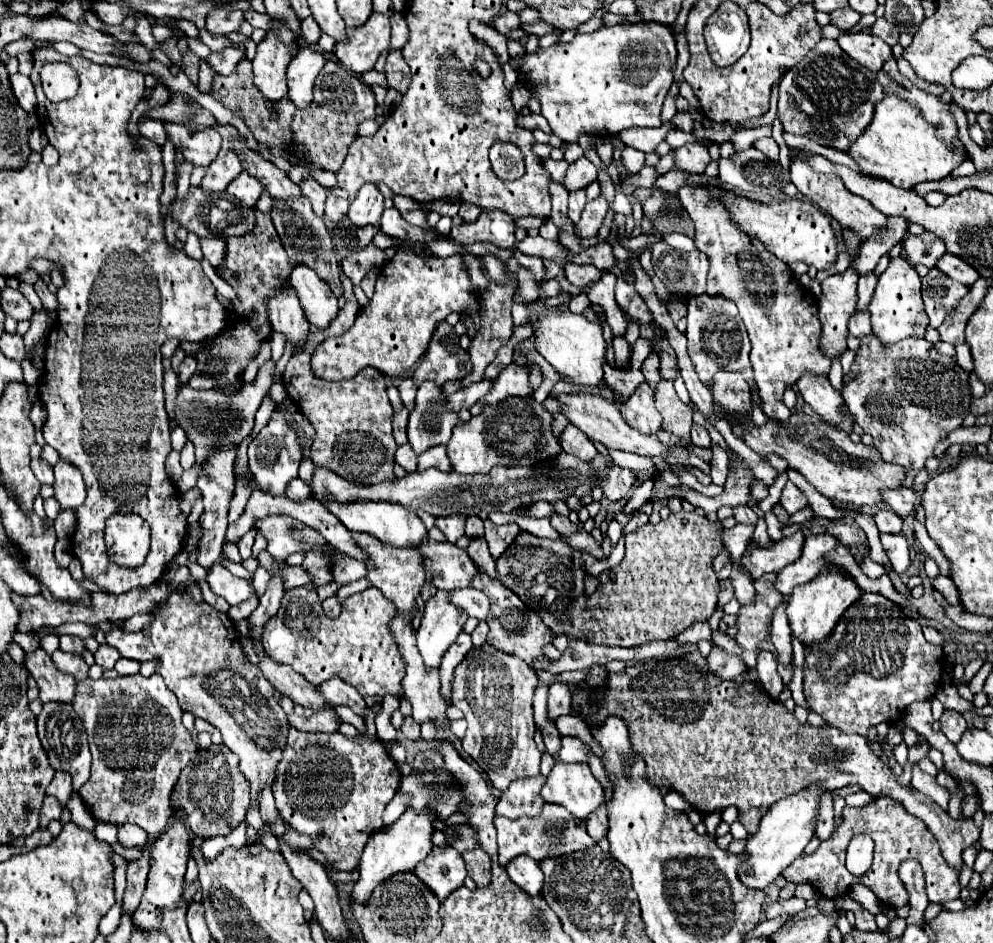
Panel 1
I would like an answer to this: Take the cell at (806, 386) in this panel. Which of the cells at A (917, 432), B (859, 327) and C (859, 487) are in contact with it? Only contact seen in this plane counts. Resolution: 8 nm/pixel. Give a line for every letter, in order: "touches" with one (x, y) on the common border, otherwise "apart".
A: touches (853, 416)
B: apart
C: touches (841, 429)

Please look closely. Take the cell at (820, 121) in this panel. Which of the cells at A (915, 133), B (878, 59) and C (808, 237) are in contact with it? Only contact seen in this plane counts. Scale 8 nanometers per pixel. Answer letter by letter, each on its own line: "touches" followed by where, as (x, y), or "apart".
A: touches (867, 124)
B: touches (854, 58)
C: apart

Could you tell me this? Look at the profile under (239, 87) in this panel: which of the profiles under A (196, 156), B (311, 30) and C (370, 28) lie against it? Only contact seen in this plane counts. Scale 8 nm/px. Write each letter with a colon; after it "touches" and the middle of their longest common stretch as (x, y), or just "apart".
A: apart
B: apart
C: touches (348, 69)

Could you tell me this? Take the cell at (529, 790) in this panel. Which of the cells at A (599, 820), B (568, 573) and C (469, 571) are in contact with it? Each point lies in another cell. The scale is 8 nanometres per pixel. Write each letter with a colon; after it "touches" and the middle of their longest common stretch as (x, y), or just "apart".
A: apart
B: apart
C: apart

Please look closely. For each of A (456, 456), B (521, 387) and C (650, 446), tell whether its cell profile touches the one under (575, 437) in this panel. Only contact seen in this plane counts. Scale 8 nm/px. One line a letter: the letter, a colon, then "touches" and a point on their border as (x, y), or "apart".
A: touches (560, 445)
B: apart
C: touches (582, 431)

